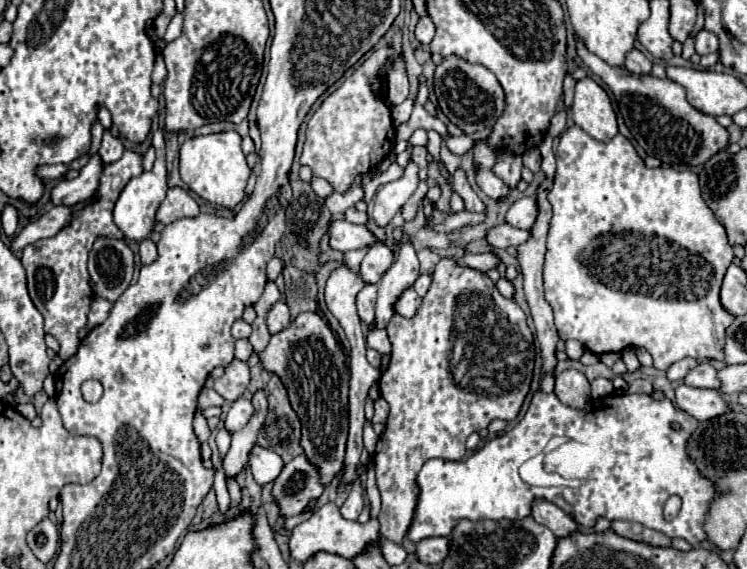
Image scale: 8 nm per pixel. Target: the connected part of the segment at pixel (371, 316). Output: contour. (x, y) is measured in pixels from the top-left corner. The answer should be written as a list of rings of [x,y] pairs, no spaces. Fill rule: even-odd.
[[[365,284],[361,288],[361,292],[357,294],[357,312],[365,324],[375,320],[375,298],[377,298],[377,286],[375,284]]]

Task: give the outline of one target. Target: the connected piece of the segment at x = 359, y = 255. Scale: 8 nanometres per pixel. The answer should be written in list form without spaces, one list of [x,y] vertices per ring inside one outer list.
[[[369,248],[347,251],[343,261],[353,272],[359,272],[360,264],[368,250]]]

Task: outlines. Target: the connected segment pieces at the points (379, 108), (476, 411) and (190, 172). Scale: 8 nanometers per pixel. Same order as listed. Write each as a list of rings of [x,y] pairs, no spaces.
[[[389,46],[371,50],[363,64],[321,104],[307,124],[307,140],[303,146],[301,164],[309,166],[315,176],[325,178],[335,192],[349,190],[357,174],[377,168],[393,152],[395,126],[391,110],[381,96],[371,92],[367,82],[369,76],[383,74],[381,66],[387,64],[393,54],[395,52]]]
[[[449,258],[435,266],[431,288],[421,300],[415,318],[403,320],[403,316],[393,314],[387,334],[393,350],[389,366],[379,378],[379,392],[389,404],[389,418],[377,442],[373,468],[381,494],[381,512],[377,516],[381,534],[395,544],[403,544],[417,504],[419,488],[415,486],[415,476],[421,466],[431,458],[461,460],[465,456],[465,440],[473,432],[487,428],[491,420],[509,422],[519,414],[531,386],[535,350],[523,310],[511,298],[503,298],[483,272],[461,268]]]
[[[235,130],[187,138],[179,150],[179,172],[181,180],[203,200],[227,208],[237,206],[245,198],[245,186],[251,174],[241,150],[241,136]]]

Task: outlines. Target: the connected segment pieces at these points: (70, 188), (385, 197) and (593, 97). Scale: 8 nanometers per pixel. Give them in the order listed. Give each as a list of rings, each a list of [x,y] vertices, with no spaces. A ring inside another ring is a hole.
[[[99,154],[91,156],[89,162],[79,170],[79,176],[73,180],[59,180],[57,186],[51,190],[51,202],[57,206],[73,206],[91,198],[99,186],[103,166]]]
[[[409,162],[405,166],[405,176],[401,180],[389,182],[381,186],[375,194],[373,200],[373,214],[371,218],[375,220],[377,226],[387,226],[389,220],[403,208],[403,204],[409,200],[409,196],[417,190],[417,166]]]
[[[591,78],[577,82],[571,116],[579,128],[599,142],[609,142],[619,132],[607,92]]]

